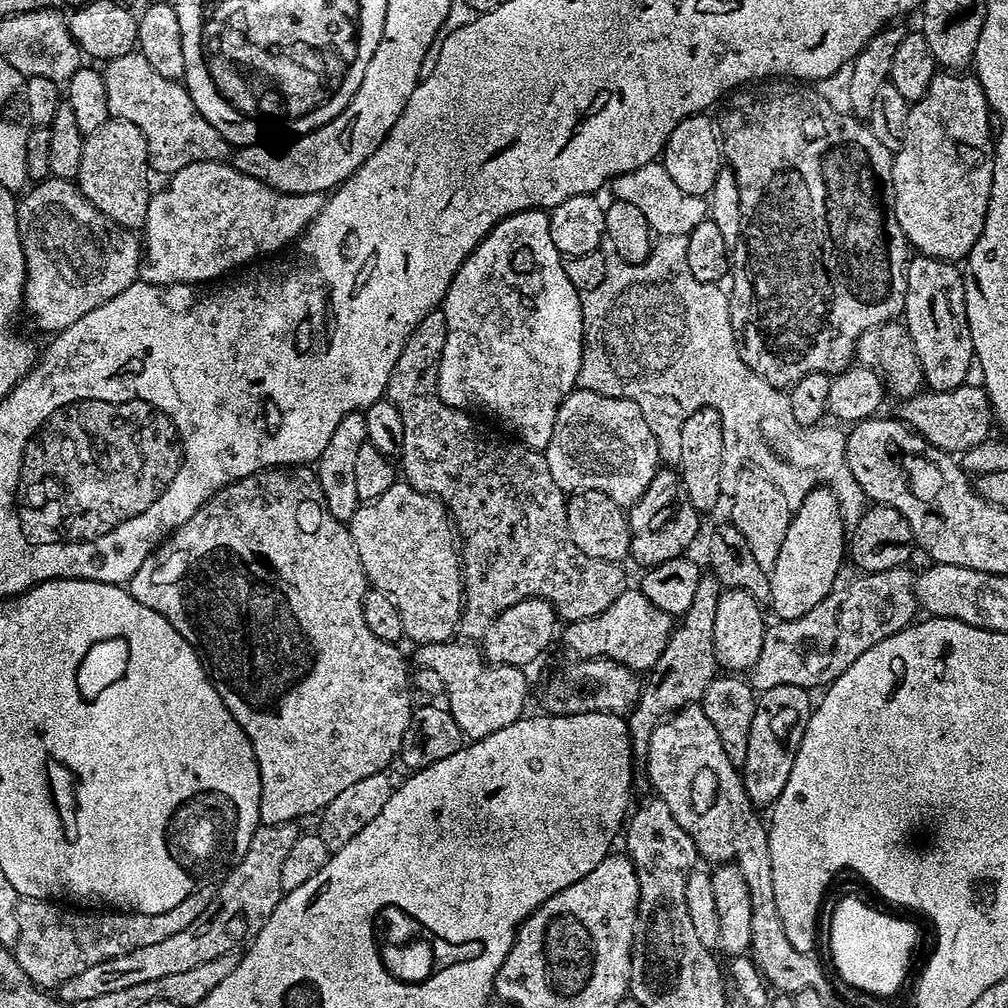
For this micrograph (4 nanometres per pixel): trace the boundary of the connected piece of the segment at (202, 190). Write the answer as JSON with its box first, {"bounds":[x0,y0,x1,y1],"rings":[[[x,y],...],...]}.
{"bounds":[139,160,324,284],"rings":[[[224,160],[190,162],[182,170],[167,177],[168,185],[157,191],[148,207],[148,221],[142,229],[142,240],[146,245],[146,259],[141,263],[139,279],[147,284],[195,284],[216,282],[231,268],[240,268],[259,256],[268,256],[288,243],[299,241],[304,231],[324,206],[321,193],[290,194],[279,192],[261,180],[242,174],[235,163]]]}

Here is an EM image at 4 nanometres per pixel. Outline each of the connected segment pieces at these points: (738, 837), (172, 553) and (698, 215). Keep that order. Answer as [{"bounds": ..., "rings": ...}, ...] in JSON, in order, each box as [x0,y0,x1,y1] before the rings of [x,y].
[{"bounds":[646,706,831,996],"rings":[[[689,706],[682,709],[680,712],[669,715],[667,719],[661,723],[660,727],[656,729],[656,733],[652,735],[652,741],[648,747],[646,763],[648,763],[648,778],[653,786],[656,787],[655,795],[659,797],[659,799],[664,800],[666,806],[670,806],[670,814],[674,814],[674,818],[678,818],[678,826],[682,826],[682,830],[686,830],[686,834],[690,834],[690,838],[694,842],[697,853],[699,853],[703,859],[705,856],[706,859],[713,860],[711,862],[713,865],[736,864],[742,870],[742,874],[747,880],[747,885],[750,886],[750,902],[752,906],[752,942],[750,945],[750,952],[754,957],[755,964],[760,973],[765,978],[765,981],[775,991],[785,995],[793,996],[798,990],[802,989],[814,989],[818,990],[819,993],[829,995],[831,993],[830,984],[827,976],[824,974],[823,968],[820,966],[819,962],[815,960],[817,957],[813,955],[813,953],[798,950],[796,944],[790,942],[790,938],[786,938],[786,930],[782,930],[782,918],[778,918],[778,905],[774,902],[774,870],[772,869],[772,863],[770,862],[770,846],[768,845],[768,830],[765,821],[760,821],[761,813],[758,811],[756,805],[750,802],[750,798],[744,789],[744,777],[741,769],[730,758],[730,754],[726,754],[726,746],[722,744],[722,738],[718,736],[718,730],[716,730],[713,723],[710,722],[710,718],[706,718],[706,714],[698,706]]]},{"bounds":[126,467,414,825],"rings":[[[311,467],[266,468],[263,472],[235,480],[233,484],[218,490],[196,511],[194,518],[176,529],[159,548],[148,555],[126,587],[139,604],[150,606],[150,610],[162,614],[162,618],[166,618],[170,626],[174,626],[174,630],[178,630],[178,634],[182,634],[182,638],[186,638],[186,642],[190,642],[199,652],[222,702],[226,702],[238,726],[242,726],[258,762],[261,825],[291,824],[299,821],[299,816],[319,813],[330,802],[334,802],[342,790],[354,786],[354,782],[362,778],[370,778],[370,774],[385,771],[389,767],[387,764],[399,757],[402,734],[406,734],[406,726],[410,726],[414,707],[410,664],[408,668],[397,645],[382,642],[382,638],[376,637],[362,619],[362,598],[370,587],[368,579],[362,570],[349,525],[330,514],[330,506],[326,506],[326,494],[322,494],[322,486]]]},{"bounds":[611,162,710,238],"rings":[[[653,162],[635,168],[611,181],[612,196],[618,200],[629,200],[646,214],[646,222],[651,226],[653,233],[660,236],[680,236],[686,238],[704,220],[709,219],[710,204],[705,197],[688,194],[674,182],[674,178],[665,170],[663,163]]]}]

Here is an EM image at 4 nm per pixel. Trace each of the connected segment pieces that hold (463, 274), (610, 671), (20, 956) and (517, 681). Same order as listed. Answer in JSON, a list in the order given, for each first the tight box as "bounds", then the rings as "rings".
[{"bounds":[436,210,584,450],"rings":[[[544,210],[519,212],[508,216],[500,224],[495,224],[488,237],[485,238],[475,250],[464,259],[464,265],[456,271],[456,276],[450,282],[448,292],[444,296],[442,311],[446,318],[446,346],[442,350],[440,369],[436,391],[442,402],[451,408],[461,410],[476,410],[481,408],[492,416],[497,416],[508,428],[513,428],[515,435],[528,447],[537,450],[547,448],[550,438],[554,434],[554,422],[558,418],[558,410],[567,396],[574,391],[580,379],[582,354],[584,353],[584,315],[582,306],[584,301],[582,293],[566,278],[564,269],[565,257],[561,256],[558,246],[554,246],[554,238],[550,238],[549,213]]]},{"bounds":[544,658,641,716],"rings":[[[580,658],[577,664],[568,664],[544,688],[545,713],[553,716],[573,716],[587,712],[631,713],[640,701],[641,677],[613,660],[603,658]]]},{"bounds":[14,890,210,990],"rings":[[[197,890],[191,892],[178,906],[162,914],[138,914],[119,910],[104,910],[101,916],[92,912],[67,912],[67,907],[51,900],[17,899],[18,938],[14,953],[18,966],[45,990],[56,990],[59,984],[139,948],[151,950],[154,942],[163,942],[173,934],[186,930],[210,906],[210,896]]]},{"bounds":[415,638,528,741],"rings":[[[460,638],[443,644],[422,644],[415,649],[416,668],[435,670],[442,677],[443,699],[448,713],[458,722],[458,730],[469,741],[481,740],[503,730],[525,715],[528,704],[528,676],[524,668],[490,664],[475,643]]]}]

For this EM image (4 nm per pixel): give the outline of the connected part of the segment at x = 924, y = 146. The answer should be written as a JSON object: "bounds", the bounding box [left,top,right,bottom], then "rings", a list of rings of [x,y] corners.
{"bounds":[892,70,996,262],"rings":[[[952,70],[937,75],[929,91],[909,107],[908,129],[903,134],[902,143],[904,145],[900,152],[898,148],[895,153],[892,166],[896,217],[898,226],[902,226],[902,234],[919,255],[949,262],[963,261],[984,229],[996,161],[994,113],[988,107],[979,79],[975,75],[957,74]]]}

